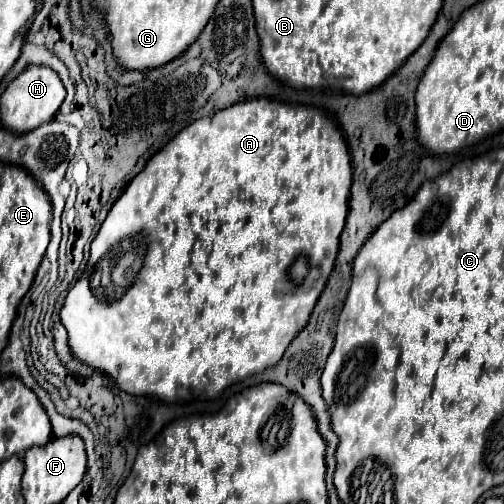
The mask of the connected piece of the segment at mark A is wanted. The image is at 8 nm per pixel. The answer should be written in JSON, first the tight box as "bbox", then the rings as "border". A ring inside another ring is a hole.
{"bbox":[59,98,353,402],"border":[[[251,98],[219,110],[213,116],[195,120],[169,144],[165,144],[131,180],[121,198],[111,206],[97,236],[93,238],[85,272],[69,290],[59,314],[69,332],[69,348],[73,356],[101,372],[107,372],[117,380],[119,388],[129,394],[157,396],[167,402],[189,400],[197,394],[219,396],[231,382],[239,382],[255,376],[255,372],[259,374],[267,368],[273,368],[281,360],[293,336],[297,336],[297,332],[307,324],[311,310],[333,270],[339,250],[339,236],[345,228],[345,216],[349,212],[351,184],[353,170],[345,138],[331,114],[321,108],[285,104],[271,98]],[[301,256],[307,264],[307,274],[301,282],[295,282],[291,278],[291,268]]]}

